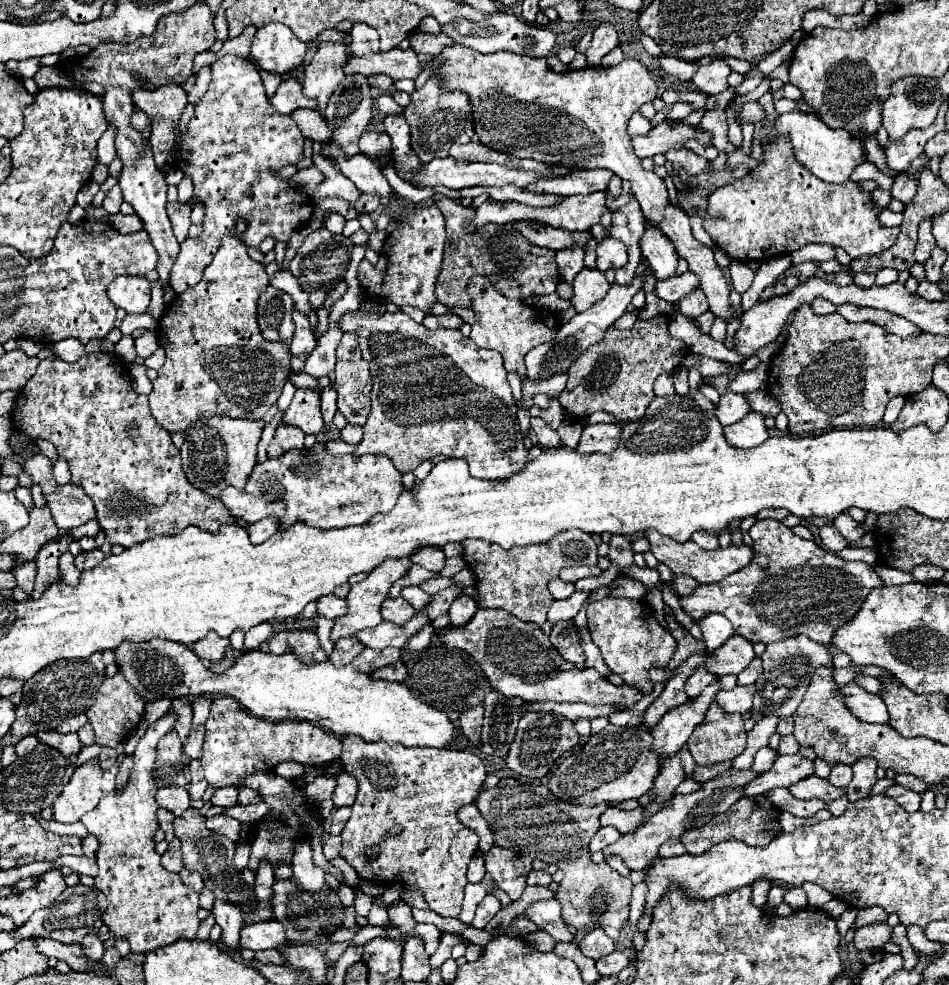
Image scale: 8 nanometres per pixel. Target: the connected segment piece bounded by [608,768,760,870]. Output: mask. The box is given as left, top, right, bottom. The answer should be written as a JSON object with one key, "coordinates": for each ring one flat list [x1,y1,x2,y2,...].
{"coordinates":[[748,768,748,770,732,770,732,772,728,770,728,772,712,778,710,782,706,782,698,792,692,792,692,794,686,794,686,796,674,796,672,804,668,808,664,808,658,814,654,814,636,832,620,836,620,840,616,840,616,844,610,846,608,854,618,854,632,870,642,870,644,866,648,866,650,860,654,860,658,856,660,844,664,844,670,838,680,838,686,830,700,828,710,818,714,818,716,814,726,812,736,800,740,800,740,788,744,788,744,784,750,784,756,776,760,776,760,774,754,772,752,768]]}

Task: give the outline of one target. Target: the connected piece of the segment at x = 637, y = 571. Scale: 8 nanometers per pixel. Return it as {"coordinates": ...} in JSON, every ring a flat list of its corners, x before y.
{"coordinates":[[636,564,625,568,632,568,630,574,628,574,628,572,624,572,624,574,626,574,626,576,632,576,632,578,636,578,636,580,640,580,640,582,646,586,646,592,652,590,652,588,660,582,660,576,658,576,658,572,656,572,654,568,638,568]]}

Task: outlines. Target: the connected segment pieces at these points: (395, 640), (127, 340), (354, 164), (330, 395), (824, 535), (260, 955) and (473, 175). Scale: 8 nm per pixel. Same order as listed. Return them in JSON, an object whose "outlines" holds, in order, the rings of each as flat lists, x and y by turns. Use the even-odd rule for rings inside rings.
{"outlines":[[[416,614,406,626,396,626,392,622,382,620,376,628,358,632,354,638,360,640,360,644,364,644,366,648,372,648,372,650,384,650,388,646,402,648,408,642,408,638,414,636,426,622,428,622,428,618,424,614]],[[122,336,122,340,116,344,116,350,114,350,124,362,132,362,136,358,136,350,134,350,134,338,132,336]],[[330,142,322,148,322,156,330,156,332,160,336,160,340,172,348,180,352,180,360,192,380,194,380,196,386,196,386,194,396,196,394,190,390,188,390,184,386,182,376,160,372,160,364,154,356,154,356,156,348,158,348,156,344,156,344,152,340,152,340,148,336,148]],[[330,384,330,386,322,388,320,396,322,396,322,414,324,414,324,422,326,422,326,426,330,426,334,414,338,412,338,408,336,408,336,400,338,400,338,396,336,396,336,386]],[[822,526,820,528,820,540,824,544,826,550,832,550,832,552,840,552,842,548,846,548,846,540,840,532,836,532,834,526]],[[274,948,258,950,254,958,256,958,256,960,260,960,260,962,264,962,264,964,282,964,282,962,284,962,284,958,282,958]],[[446,156,446,158,436,158,430,164,424,164,424,168,420,168,414,174,414,180,420,186,442,184,452,190,470,188,470,186,506,186,506,184,514,184,518,188,528,188,530,184,538,182,538,176,534,172,526,172,526,170,508,170,506,166,500,166,500,164,474,164,474,162,454,160,452,156]]]}

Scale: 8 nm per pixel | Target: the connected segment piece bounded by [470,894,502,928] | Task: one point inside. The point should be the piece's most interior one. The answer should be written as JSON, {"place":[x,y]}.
{"place":[490,906]}

